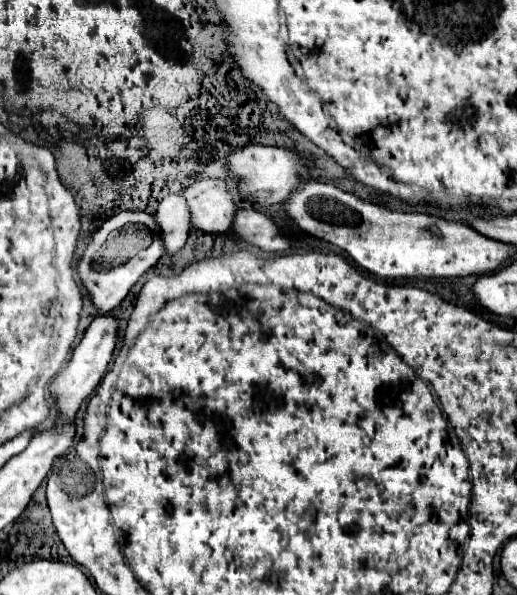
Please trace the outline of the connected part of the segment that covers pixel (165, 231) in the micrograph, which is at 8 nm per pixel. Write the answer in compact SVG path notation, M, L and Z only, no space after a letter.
M180 192L168 194L156 210L156 220L158 220L156 232L162 236L166 244L166 252L168 254L178 252L188 240L188 234L192 228L190 208L186 198Z

